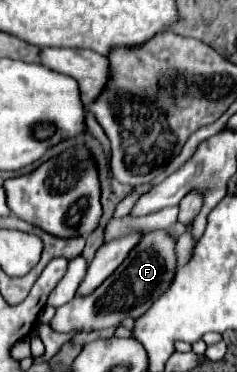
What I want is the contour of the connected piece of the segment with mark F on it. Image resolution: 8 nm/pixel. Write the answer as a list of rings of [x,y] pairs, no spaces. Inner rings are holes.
[[[152,231],[142,239],[142,243],[128,255],[128,259],[90,295],[74,297],[66,305],[58,307],[50,325],[54,331],[66,333],[72,329],[92,331],[102,327],[116,327],[124,317],[140,317],[152,305],[154,297],[168,289],[168,281],[172,281],[176,273],[176,259],[172,257],[172,245],[176,239],[168,237],[168,231]]]

